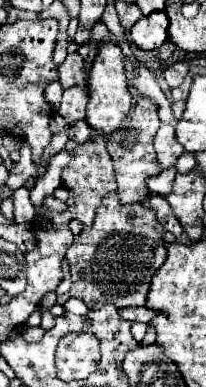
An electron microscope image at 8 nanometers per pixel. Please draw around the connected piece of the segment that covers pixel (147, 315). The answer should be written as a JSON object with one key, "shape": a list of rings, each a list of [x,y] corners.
{"shape":[[[141,306],[141,308],[131,308],[131,310],[123,308],[123,310],[119,310],[119,314],[121,314],[121,318],[123,318],[123,320],[149,324],[149,322],[151,322],[151,318],[155,318],[159,312],[155,312],[155,310],[149,310],[149,308],[145,308],[145,306]]]}

